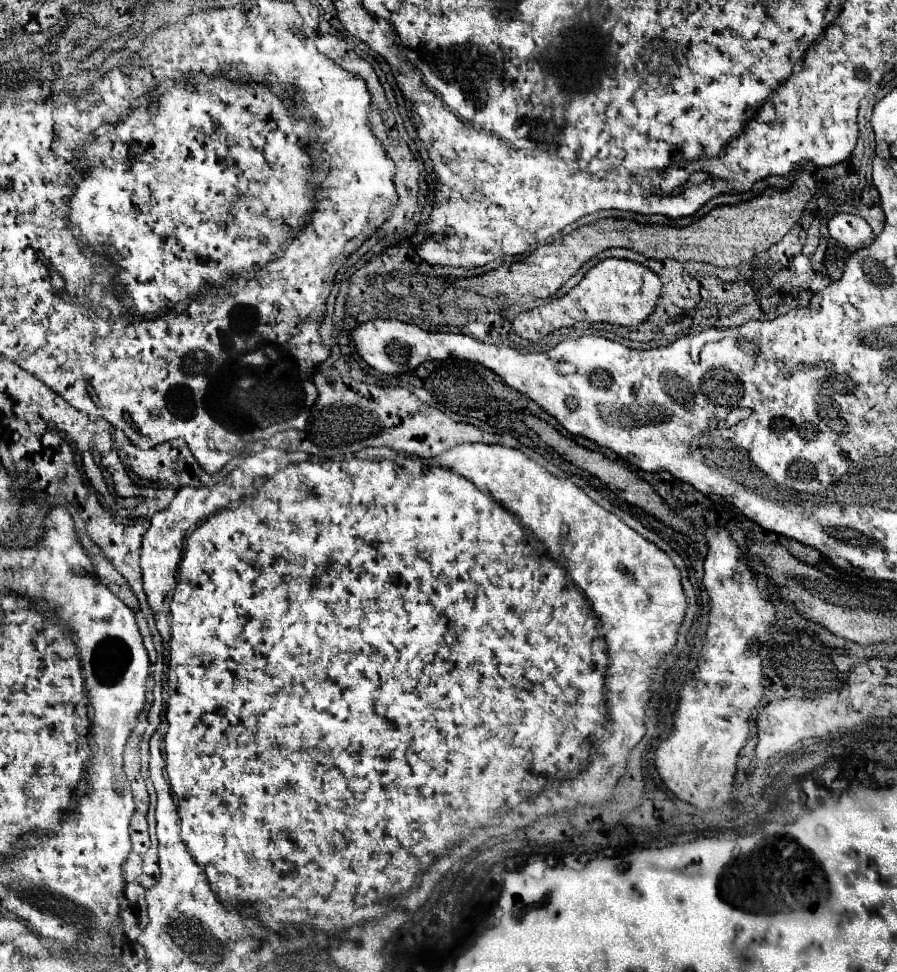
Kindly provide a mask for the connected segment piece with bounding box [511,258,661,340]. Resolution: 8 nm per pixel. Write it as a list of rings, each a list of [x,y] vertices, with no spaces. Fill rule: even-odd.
[[[607,258],[591,268],[579,286],[569,290],[557,300],[551,300],[547,306],[527,310],[527,314],[517,314],[511,322],[513,332],[525,340],[541,340],[543,336],[577,322],[607,322],[619,326],[635,326],[653,312],[657,296],[661,292],[661,280],[657,274],[647,270],[641,264]]]

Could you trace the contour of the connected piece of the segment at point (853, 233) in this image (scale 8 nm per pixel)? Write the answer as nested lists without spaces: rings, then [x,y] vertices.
[[[837,214],[827,222],[827,226],[829,234],[845,246],[861,248],[871,240],[871,226],[855,214]]]

